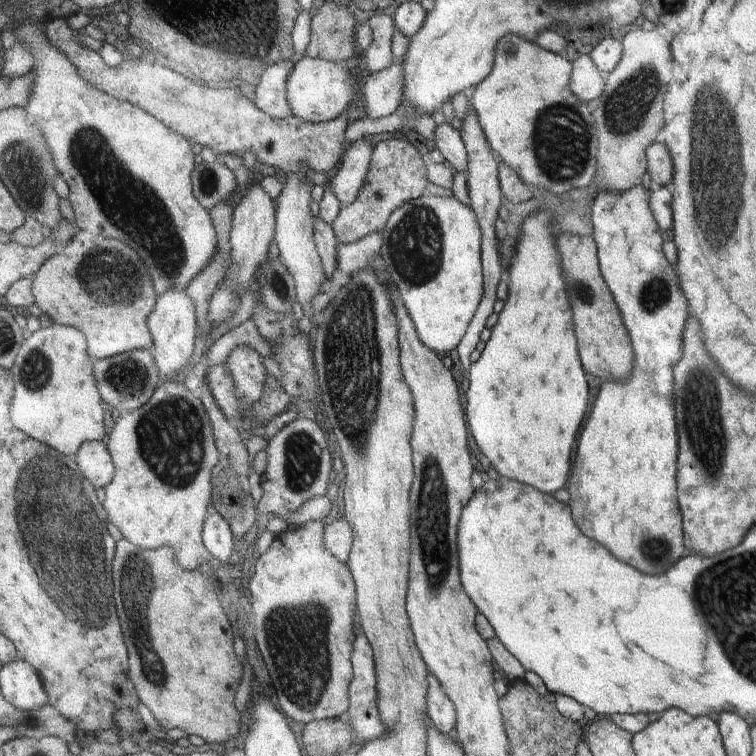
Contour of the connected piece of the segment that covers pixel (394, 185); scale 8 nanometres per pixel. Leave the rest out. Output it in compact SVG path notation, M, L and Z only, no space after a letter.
M404 138L376 144L359 197L353 204L343 206L338 220L332 225L338 242L351 245L372 233L382 234L391 216L399 208L427 194L429 181L425 159L426 157L421 158L419 152L411 146L411 142Z

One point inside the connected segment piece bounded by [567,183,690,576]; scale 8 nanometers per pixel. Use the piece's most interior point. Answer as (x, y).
(621, 502)

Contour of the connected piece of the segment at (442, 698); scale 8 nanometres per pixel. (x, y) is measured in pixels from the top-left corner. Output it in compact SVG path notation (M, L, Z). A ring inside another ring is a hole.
M430 673L429 675L430 691L427 696L427 708L429 717L435 728L443 734L449 734L457 726L457 710L453 702L443 690L443 684L437 680L437 677Z

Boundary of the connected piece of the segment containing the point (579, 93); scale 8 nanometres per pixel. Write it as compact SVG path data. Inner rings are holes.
M580 55L574 61L574 71L571 77L571 90L585 104L601 98L605 92L606 79L591 55Z

